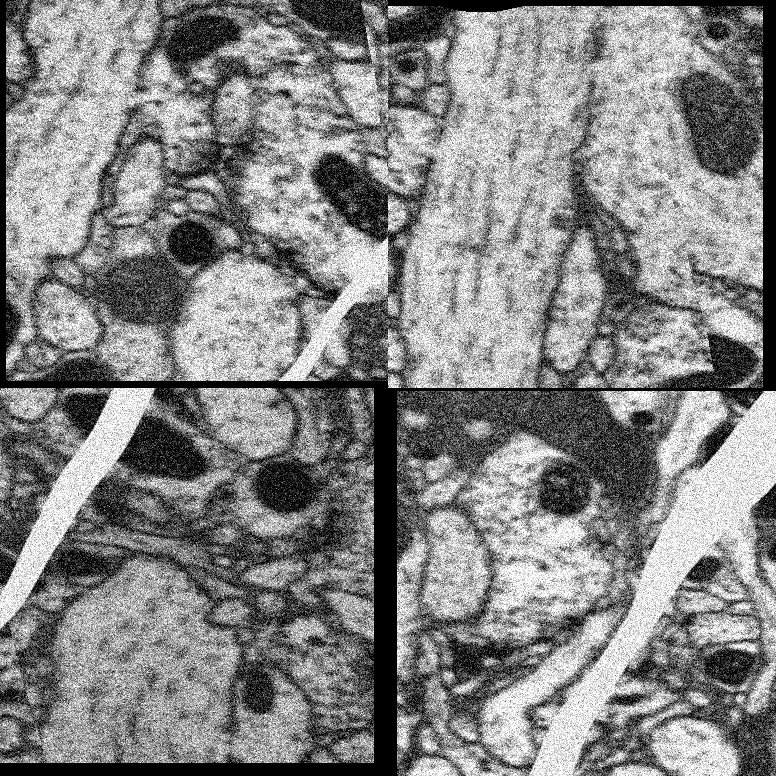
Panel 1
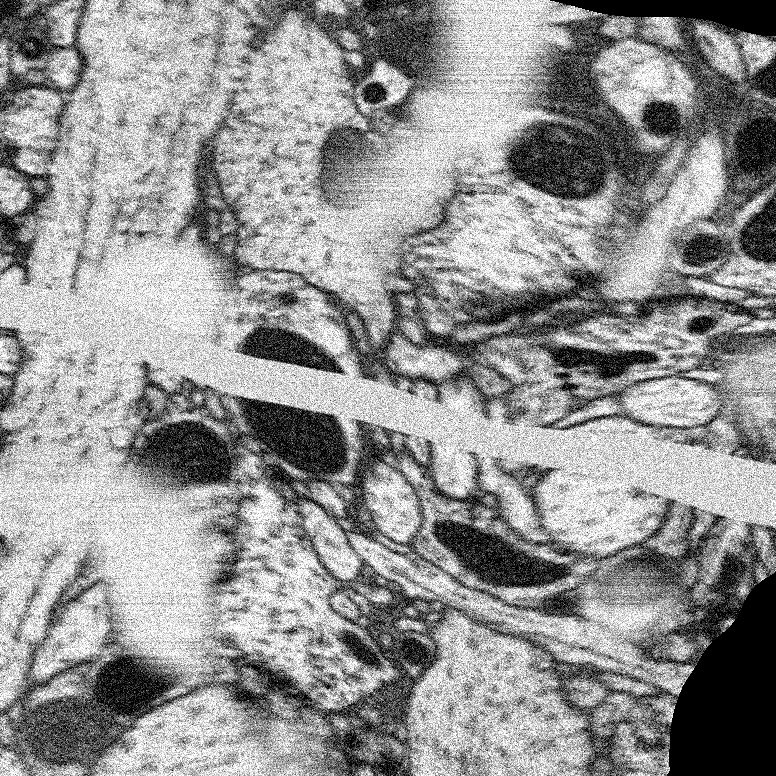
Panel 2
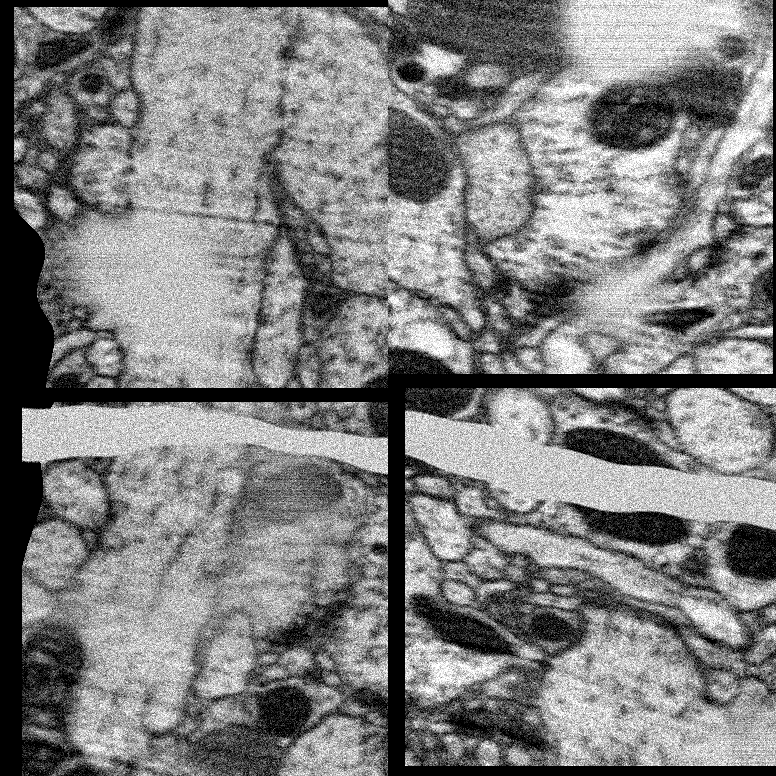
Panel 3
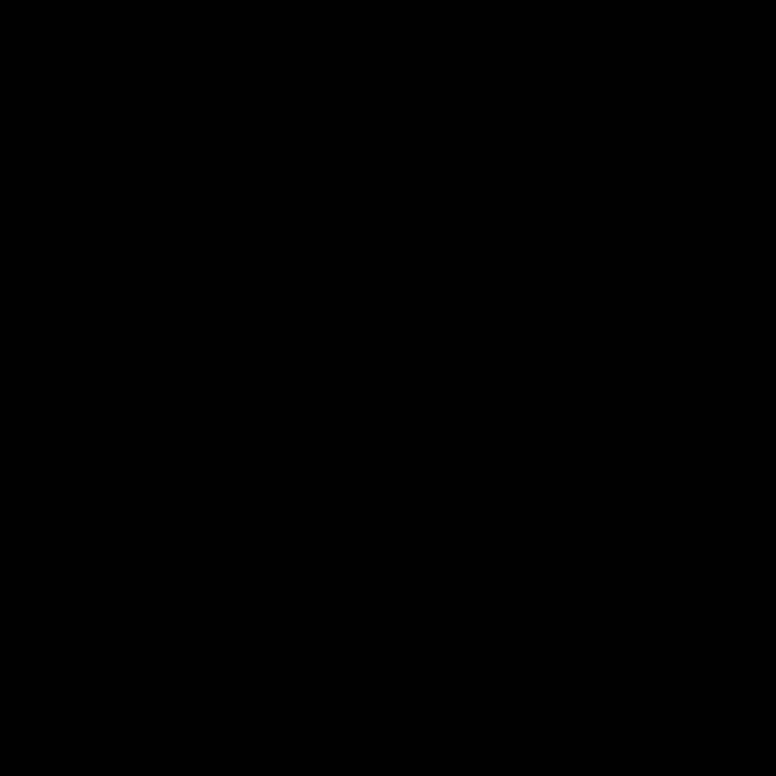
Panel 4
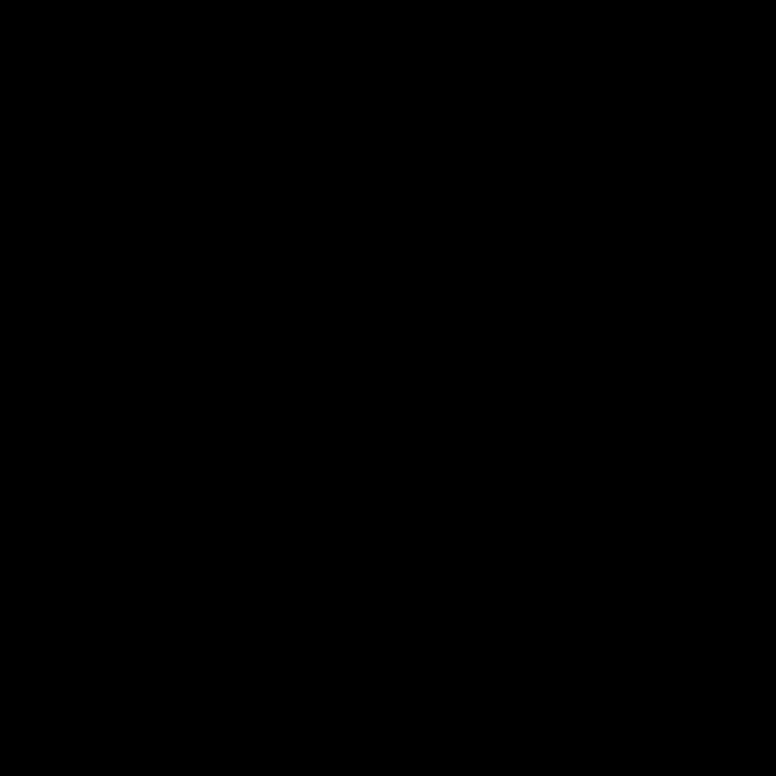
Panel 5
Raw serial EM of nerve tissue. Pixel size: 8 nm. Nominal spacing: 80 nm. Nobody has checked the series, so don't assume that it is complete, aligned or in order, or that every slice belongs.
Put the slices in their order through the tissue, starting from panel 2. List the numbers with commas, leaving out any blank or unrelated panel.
2, 3, 1

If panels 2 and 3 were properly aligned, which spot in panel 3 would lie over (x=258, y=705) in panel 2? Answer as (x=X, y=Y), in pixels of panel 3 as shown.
(x=365, y=736)

